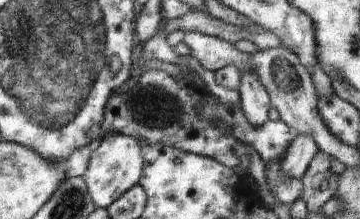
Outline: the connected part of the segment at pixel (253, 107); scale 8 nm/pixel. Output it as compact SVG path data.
M251 70L240 72L240 105L248 121L256 127L264 125L270 117L271 101L266 88L256 79Z

